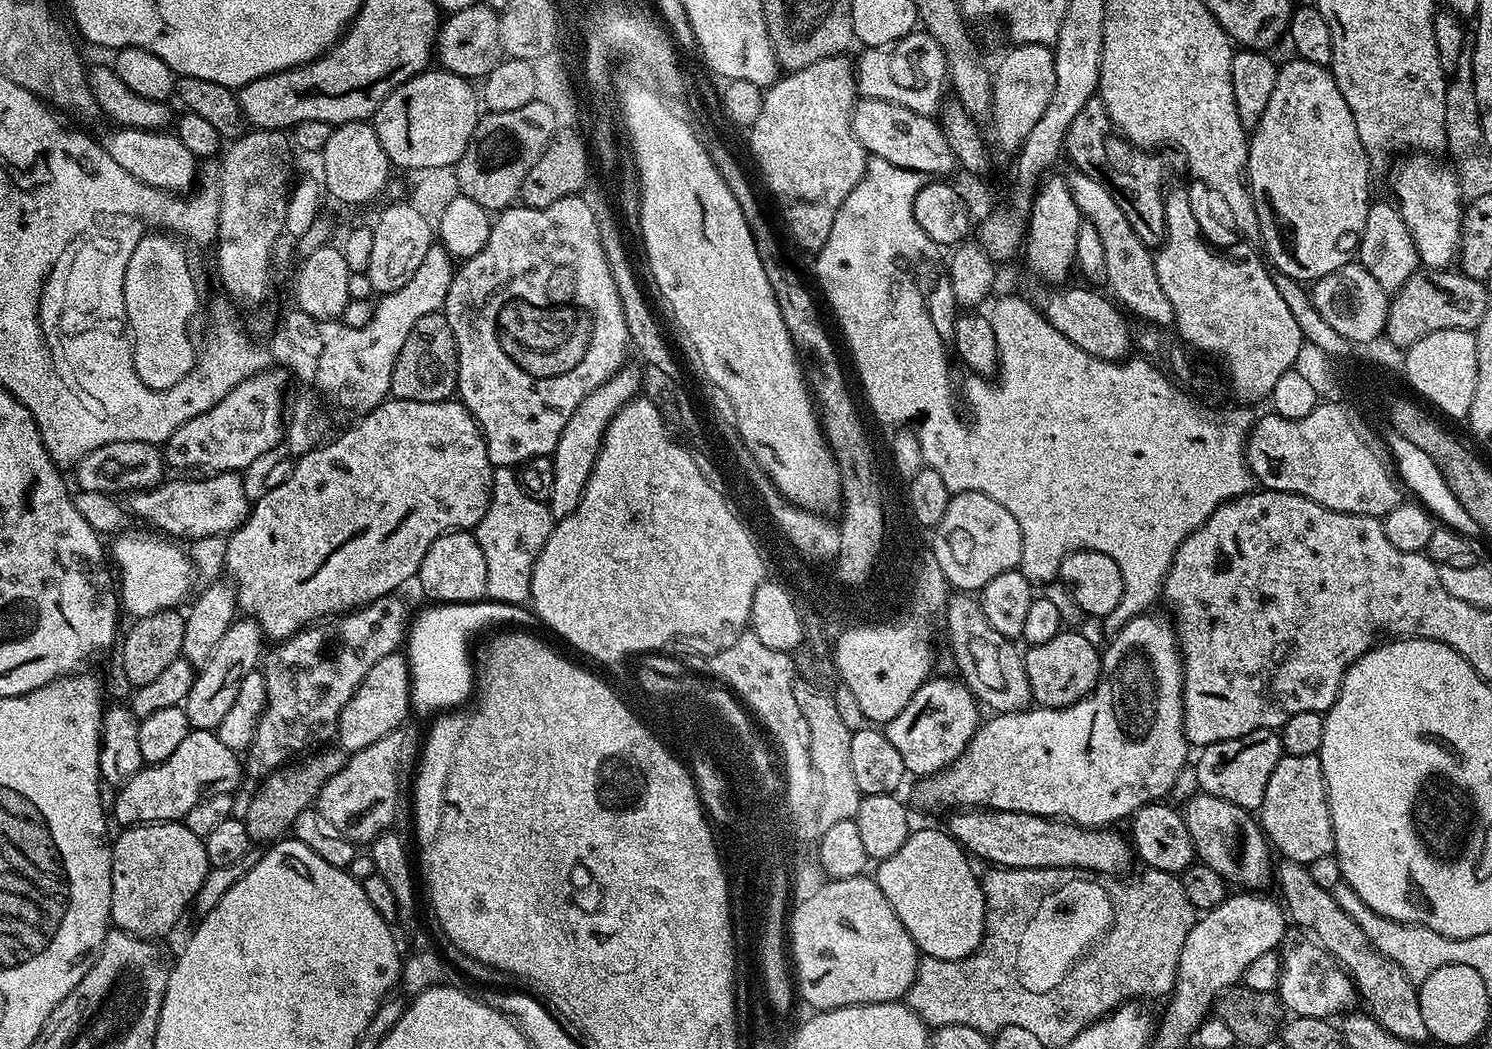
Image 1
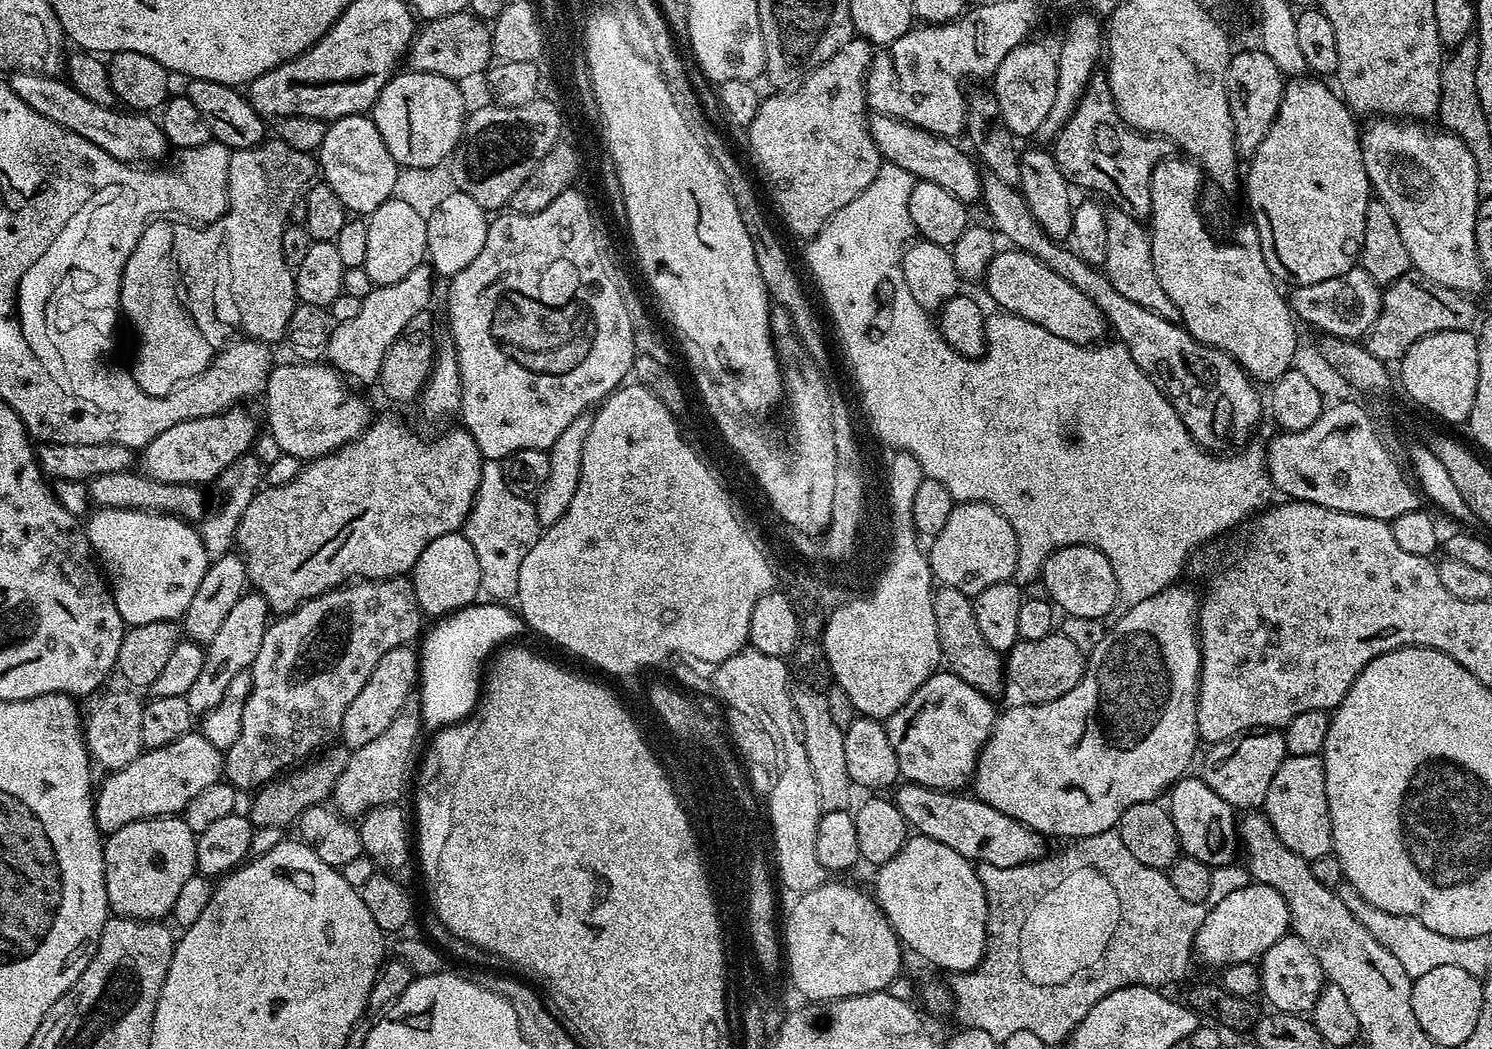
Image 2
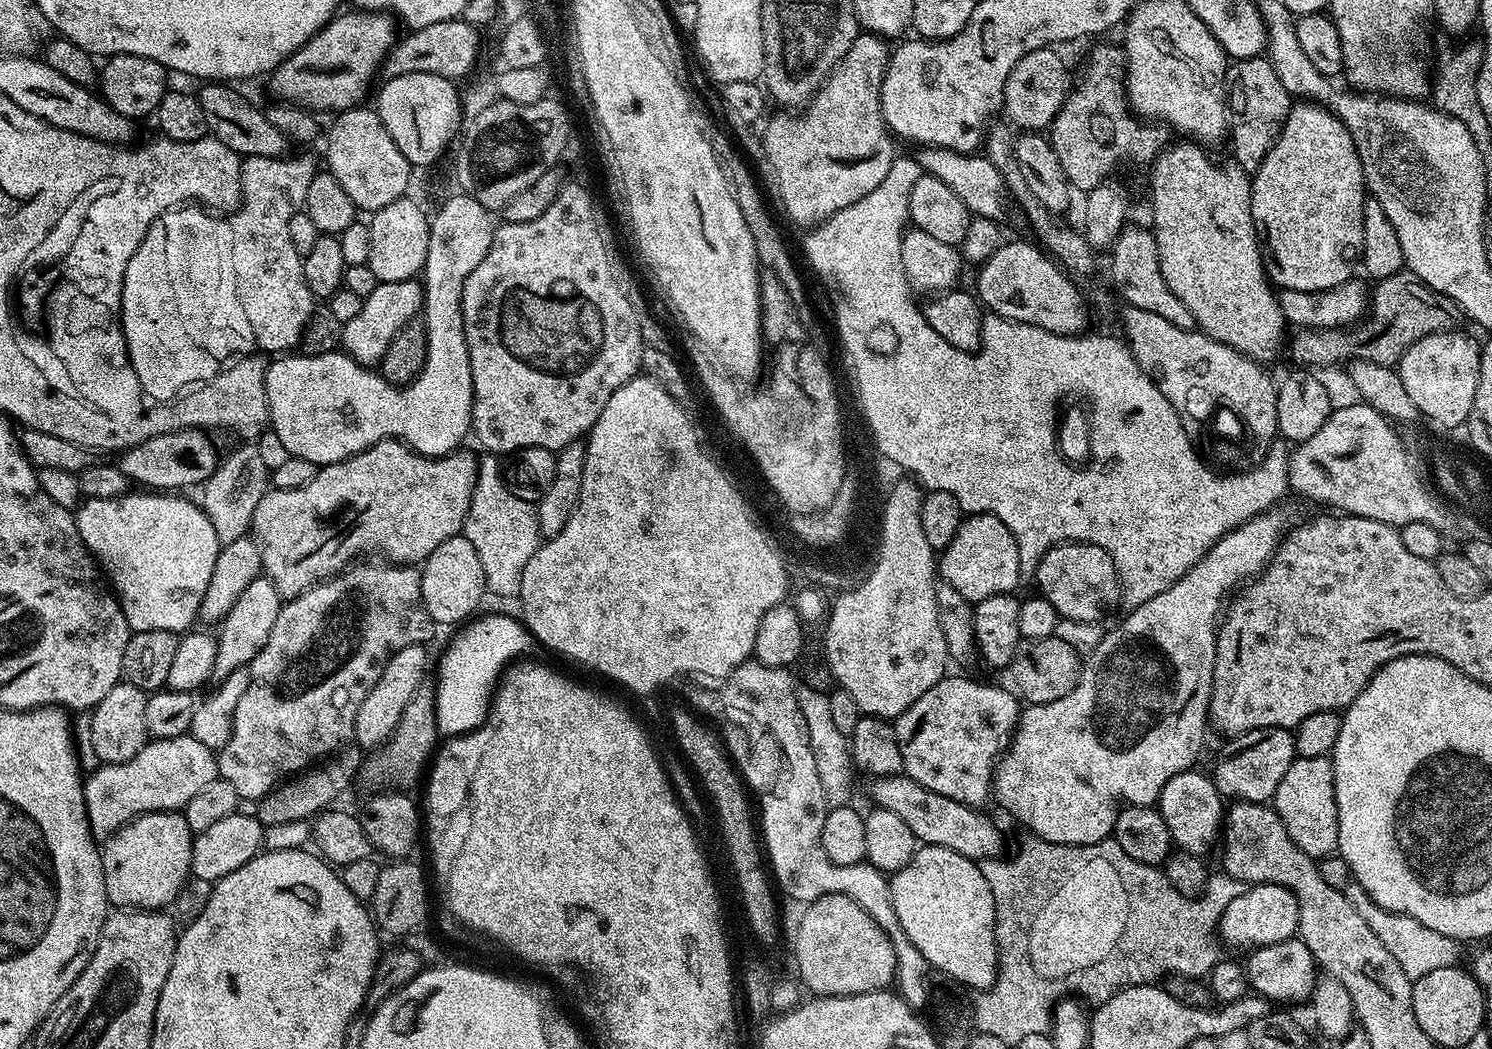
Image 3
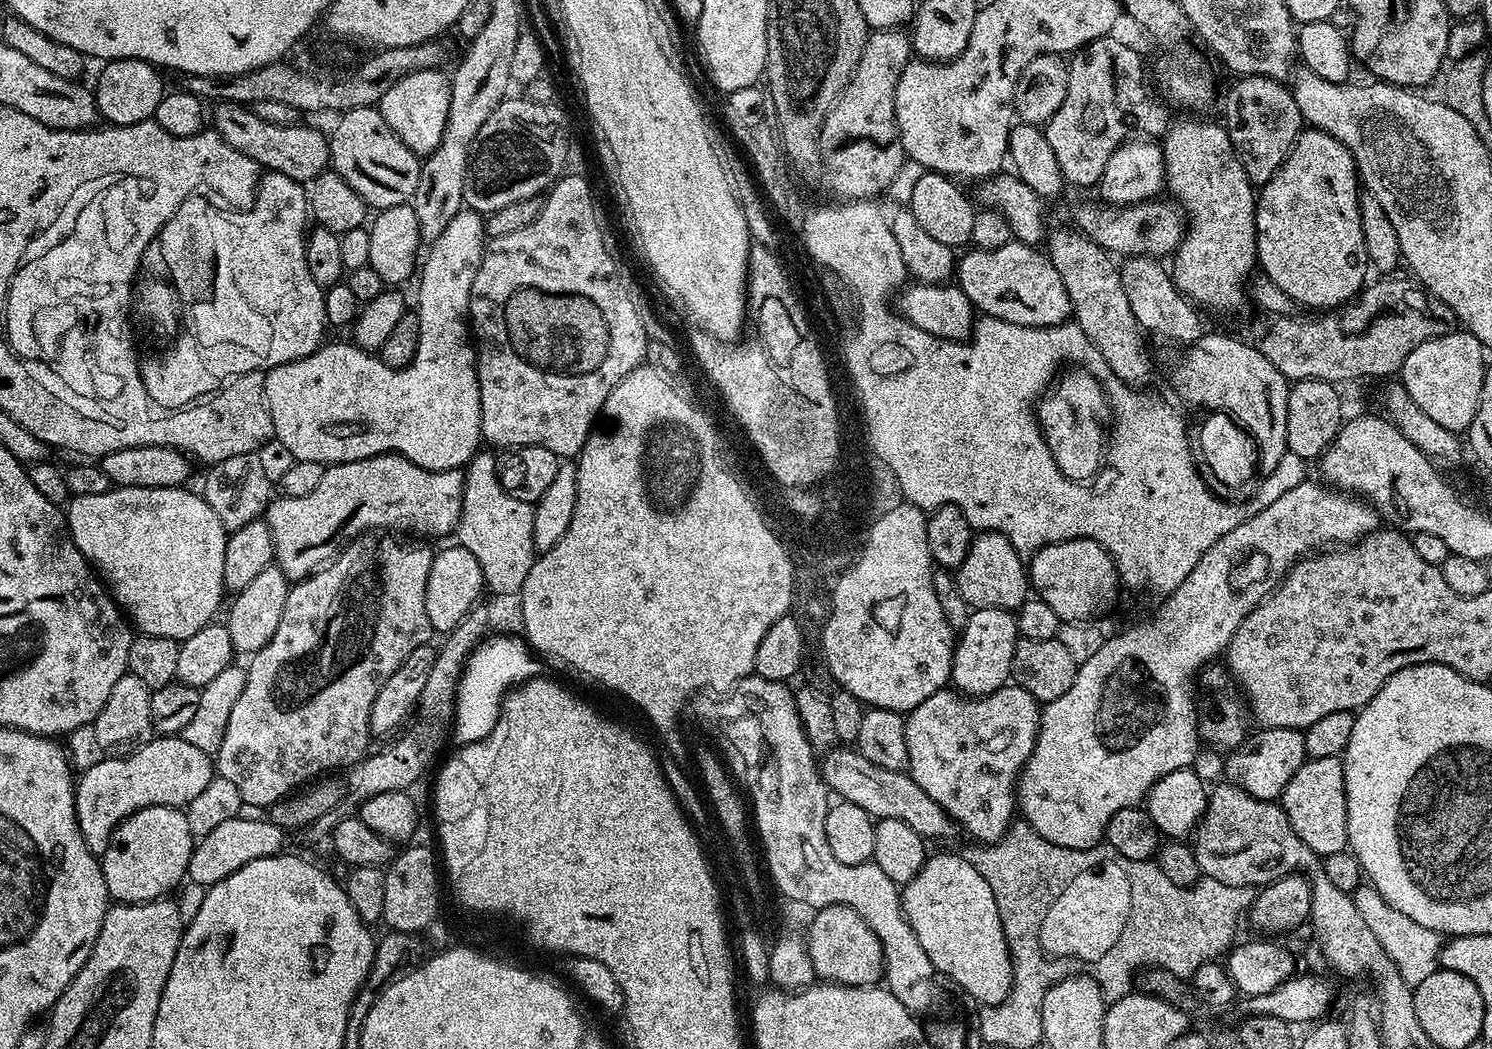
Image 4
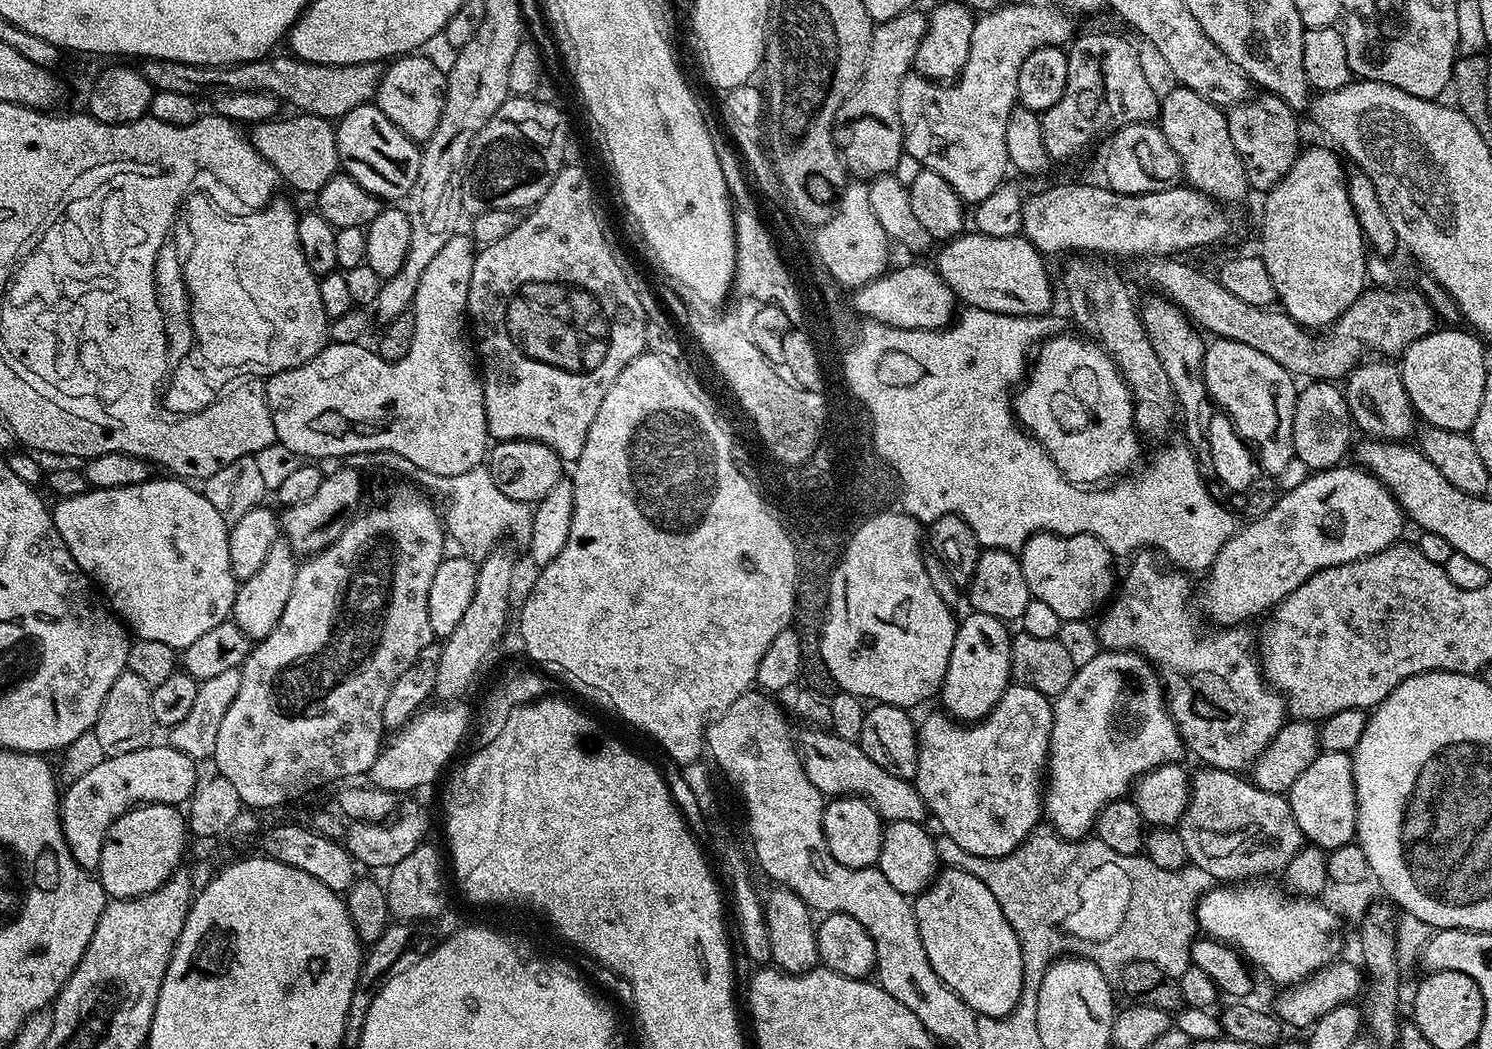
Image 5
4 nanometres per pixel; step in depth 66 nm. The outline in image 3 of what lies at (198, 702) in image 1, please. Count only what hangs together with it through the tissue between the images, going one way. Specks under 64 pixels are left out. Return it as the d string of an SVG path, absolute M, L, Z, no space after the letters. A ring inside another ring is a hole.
M257 578L242 590L234 606L224 615L222 627L216 636L216 657L214 670L211 674L213 681L224 680L234 670L248 668L252 659L266 646L266 638L270 638L270 630L274 630L274 622L282 607L282 597L272 589L272 582L267 578Z

